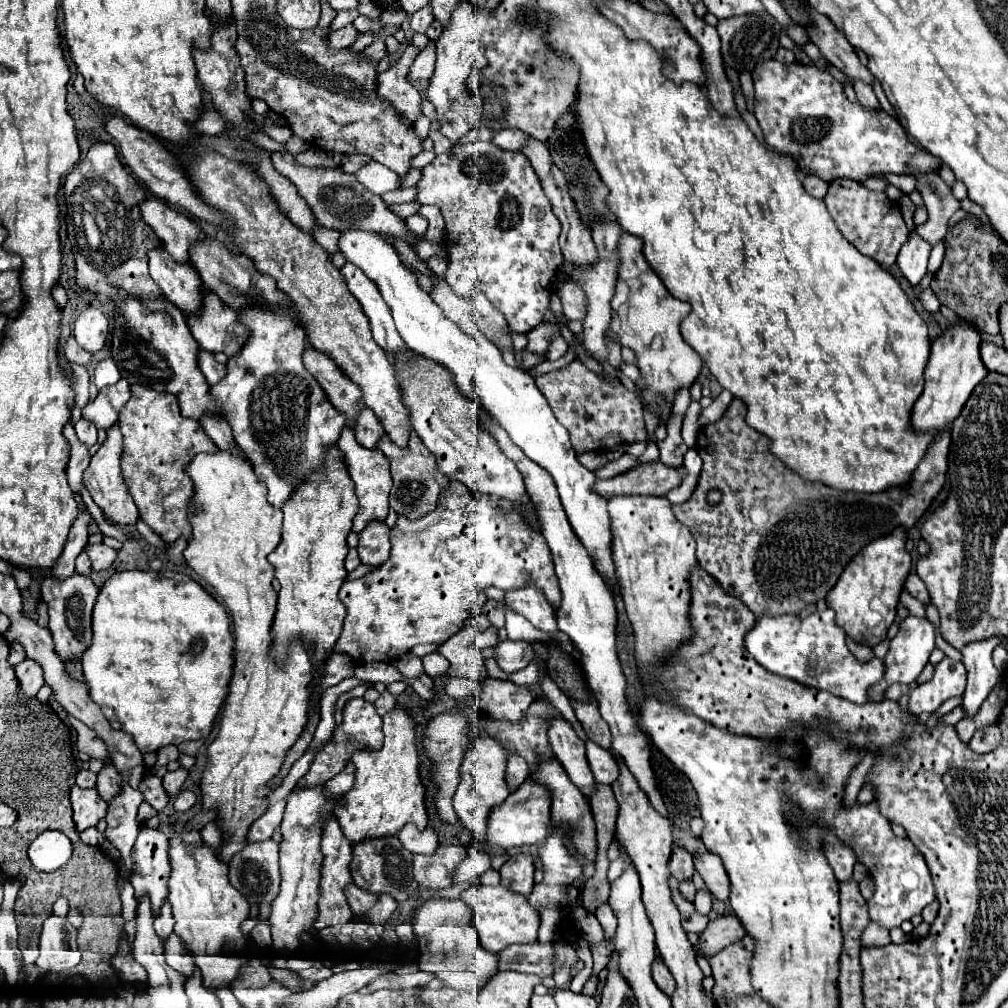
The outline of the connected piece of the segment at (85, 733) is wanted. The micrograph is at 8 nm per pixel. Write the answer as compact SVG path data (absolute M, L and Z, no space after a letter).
M70 717L70 723L72 723L72 727L78 731L78 749L80 749L80 751L84 751L84 753L88 753L90 757L100 759L100 761L104 761L104 763L112 763L110 753L106 751L102 739L98 739L98 735L94 735L94 731L90 731L82 721L78 721L78 719L74 719L74 717Z

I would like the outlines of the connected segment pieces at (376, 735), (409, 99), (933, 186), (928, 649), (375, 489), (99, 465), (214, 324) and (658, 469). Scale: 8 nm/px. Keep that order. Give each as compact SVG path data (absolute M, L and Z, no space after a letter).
M352 699L346 709L344 709L344 719L342 723L336 727L336 735L332 735L330 743L324 743L322 747L316 749L316 755L310 763L310 771L296 783L296 787L306 789L306 787L314 787L314 785L322 785L324 781L332 779L334 775L338 775L346 763L352 759L352 755L360 749L380 749L384 741L382 735L382 717L376 713L376 707L364 699Z
M410 45L404 51L398 65L390 67L377 77L376 91L378 91L378 95L382 95L390 103L394 103L408 121L416 121L420 117L420 101L422 101L422 97L406 79L406 73L408 73L412 61L416 59L418 51L420 51L418 47Z
M938 173L930 175L914 175L916 189L922 195L924 207L928 211L928 221L924 225L918 225L916 231L928 241L936 243L944 239L948 231L950 217L960 209L960 201L952 195L950 187L940 179Z
M910 615L908 619L902 621L900 631L896 633L894 639L890 639L890 649L884 657L884 677L882 683L876 683L874 687L870 687L870 703L878 703L884 699L886 689L892 683L912 683L916 681L916 677L920 675L920 671L924 669L924 665L928 663L928 657L934 649L934 625L928 619L920 619Z
M348 427L342 431L340 439L338 439L338 447L344 451L346 457L346 469L350 471L350 477L354 479L356 485L356 495L360 499L360 507L358 513L354 517L354 533L360 533L362 529L366 529L366 523L372 523L374 519L384 521L388 517L388 495L392 489L392 477L390 477L390 469L388 469L388 459L382 455L382 451L372 451L362 447L356 439L354 439L354 431L350 431Z
M114 425L114 427L108 429L106 441L102 443L100 451L92 457L88 469L84 471L84 485L92 493L94 503L102 509L104 519L108 523L114 523L114 525L134 525L138 521L138 507L134 505L134 501L132 501L124 481L122 481L122 475L120 475L120 455L122 455L122 435L120 435L118 425Z
M204 293L204 307L196 315L188 315L188 325L194 339L202 349L216 353L224 351L228 339L232 339L232 327L236 325L236 313L224 305L218 295Z
M642 463L630 471L616 475L612 479L596 479L594 491L598 495L612 499L614 495L656 495L662 497L670 489L678 487L682 481L680 473L664 463Z

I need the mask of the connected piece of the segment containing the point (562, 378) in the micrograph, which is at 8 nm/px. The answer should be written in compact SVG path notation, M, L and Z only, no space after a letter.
M574 359L558 371L540 375L536 385L552 407L556 419L568 429L576 453L602 449L612 451L620 445L648 439L640 399L610 373L590 371L580 359Z

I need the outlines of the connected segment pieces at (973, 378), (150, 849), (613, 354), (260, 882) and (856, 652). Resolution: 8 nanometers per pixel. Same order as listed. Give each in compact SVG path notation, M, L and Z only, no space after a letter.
M956 321L952 325L954 331L946 331L932 341L930 359L924 371L924 391L918 397L912 413L912 427L918 431L932 431L938 433L948 427L962 411L966 399L970 397L972 389L986 377L986 367L982 367L980 359L980 343L982 335L972 323Z
M142 827L132 849L134 873L130 883L134 887L136 901L146 895L152 905L152 913L156 915L166 901L168 887L166 879L170 875L168 863L168 837L160 829Z
M612 337L612 339L606 339L606 343L610 343L610 355L608 355L608 363L612 365L612 367L620 367L620 361L622 361L622 357L620 357L620 343Z
M250 843L230 861L230 883L252 903L270 905L280 887L278 843Z
M848 639L848 649L850 649L850 653L852 653L860 663L866 663L866 661L870 661L870 659L874 657L874 653L872 653L870 647L864 647L864 645L860 645L860 643L854 643L852 639Z

